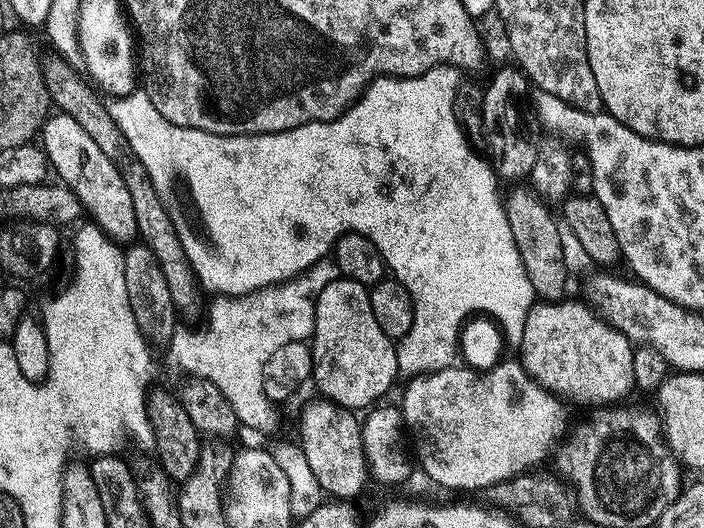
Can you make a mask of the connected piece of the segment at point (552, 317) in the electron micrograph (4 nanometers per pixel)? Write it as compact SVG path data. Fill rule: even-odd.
M571 298L559 302L536 302L526 318L526 326L522 334L522 342L518 355L524 359L523 371L527 372L543 391L559 398L561 401L573 400L576 404L592 404L588 406L612 406L634 385L634 345L618 330L614 330L606 321L600 319L587 303L575 304Z

